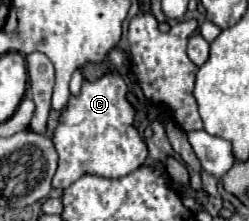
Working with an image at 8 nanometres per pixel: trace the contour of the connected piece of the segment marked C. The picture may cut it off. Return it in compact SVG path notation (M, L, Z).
M106 73L96 81L84 79L80 93L68 99L52 131L52 143L58 153L58 169L52 179L54 189L66 189L84 173L118 179L146 161L148 147L134 127L136 111L126 93L124 79L118 73Z

